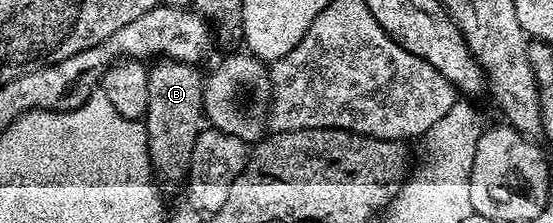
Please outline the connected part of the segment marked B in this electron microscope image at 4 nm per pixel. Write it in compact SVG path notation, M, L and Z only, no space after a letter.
M161 59L154 65L157 66L148 70L147 111L143 118L145 145L149 148L149 164L152 172L162 182L184 182L189 172L195 139L203 128L203 73L197 70L196 64L188 61Z

